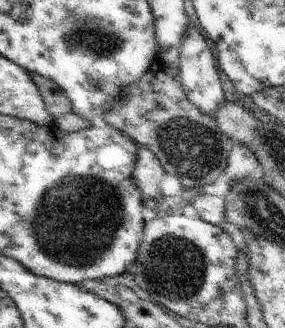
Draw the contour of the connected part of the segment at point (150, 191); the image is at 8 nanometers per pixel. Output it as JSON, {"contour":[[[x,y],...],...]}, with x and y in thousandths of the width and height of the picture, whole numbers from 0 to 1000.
{"contour":[[[477,436],[484,485],[467,521],[467,549],[477,570],[491,573],[502,601],[565,607],[561,552],[575,546],[579,521],[561,485],[519,454],[512,442]]]}

